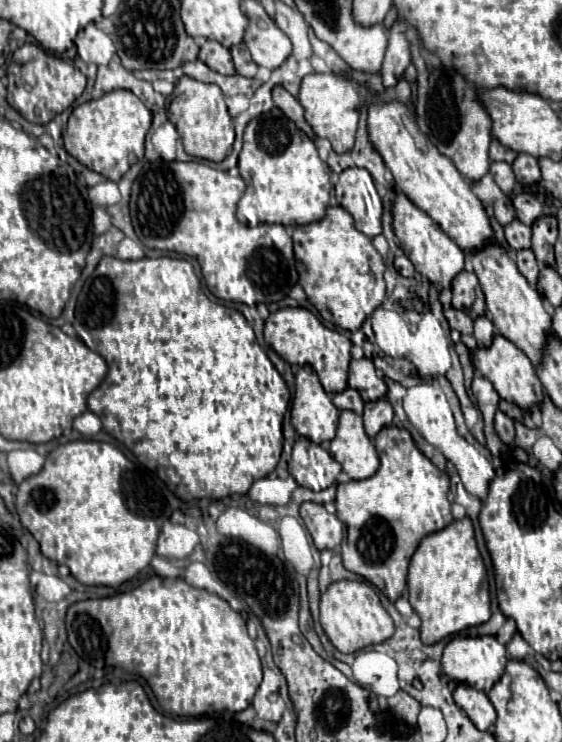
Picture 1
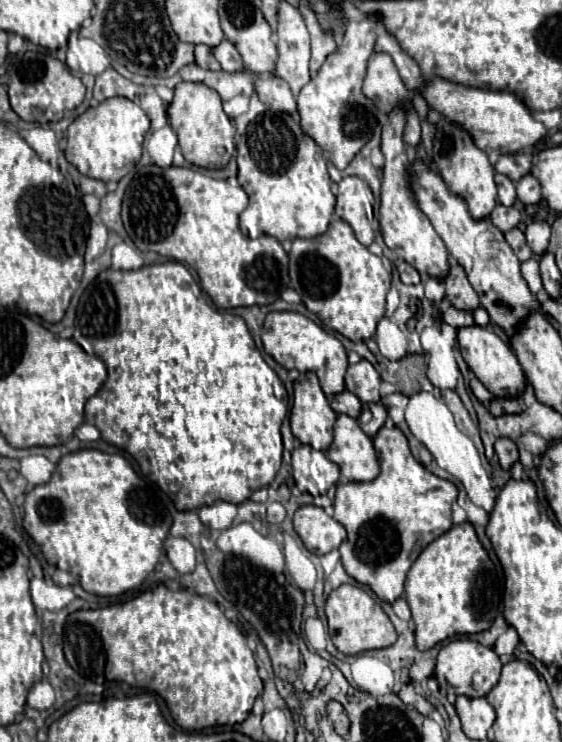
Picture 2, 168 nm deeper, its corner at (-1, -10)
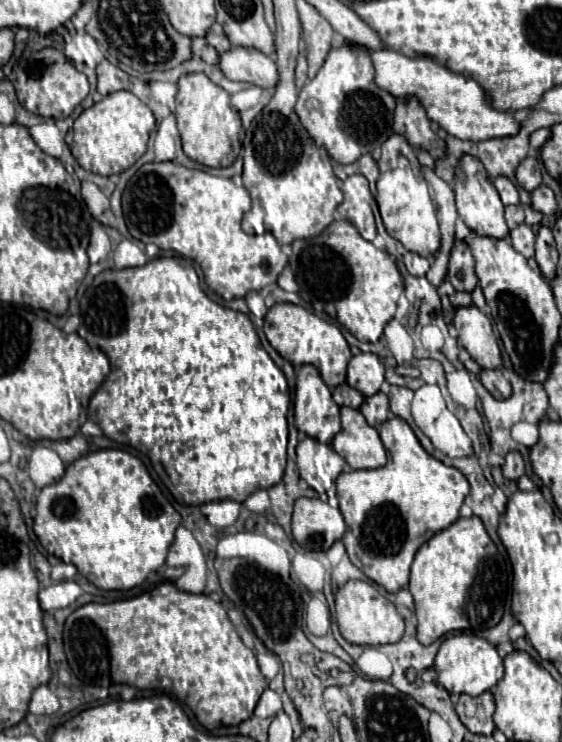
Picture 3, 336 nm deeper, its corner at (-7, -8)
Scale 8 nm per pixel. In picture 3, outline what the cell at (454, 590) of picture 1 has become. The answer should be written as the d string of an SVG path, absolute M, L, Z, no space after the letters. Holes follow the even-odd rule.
M458 518L420 546L410 570L410 594L416 604L418 640L432 644L454 630L488 630L502 620L510 600L512 574L490 540L480 518Z

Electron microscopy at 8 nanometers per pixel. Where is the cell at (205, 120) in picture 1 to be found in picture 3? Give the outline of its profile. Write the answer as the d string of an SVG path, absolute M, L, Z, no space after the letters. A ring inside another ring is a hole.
M186 74L178 80L178 94L176 94L176 110L174 110L182 148L190 160L196 160L204 166L222 168L230 166L238 152L240 152L240 114L230 106L230 94L210 82L206 74Z

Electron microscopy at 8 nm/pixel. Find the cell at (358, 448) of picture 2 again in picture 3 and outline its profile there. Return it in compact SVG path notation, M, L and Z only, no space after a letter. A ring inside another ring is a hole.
M342 406L340 416L342 430L332 438L332 448L350 464L352 470L382 468L386 464L386 450L378 430L366 422L360 410Z

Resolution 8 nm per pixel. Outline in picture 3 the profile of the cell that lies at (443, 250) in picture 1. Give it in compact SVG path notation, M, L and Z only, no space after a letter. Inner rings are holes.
M392 134L382 144L382 156L378 160L380 178L378 178L378 210L384 220L388 234L402 242L410 252L430 256L436 254L440 248L440 228L436 218L436 208L432 204L428 184L422 176L422 166L418 164L412 146L398 134Z

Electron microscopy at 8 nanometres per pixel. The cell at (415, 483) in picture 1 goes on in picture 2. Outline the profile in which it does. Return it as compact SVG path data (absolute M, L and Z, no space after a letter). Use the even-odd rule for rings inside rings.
M384 426L374 436L374 444L380 460L378 478L356 484L356 490L348 490L348 484L338 484L334 520L348 532L346 542L340 546L344 570L356 582L370 586L380 600L392 604L404 594L406 574L420 550L452 528L450 508L456 502L458 488L432 472L428 474L410 454L408 440L398 428Z

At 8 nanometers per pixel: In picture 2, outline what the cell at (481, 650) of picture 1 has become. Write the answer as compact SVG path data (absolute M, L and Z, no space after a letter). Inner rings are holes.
M463 638L452 640L450 644L446 644L440 650L434 676L440 684L440 688L446 692L464 694L470 698L480 698L480 696L486 696L498 684L500 670L502 670L502 662L492 648L482 646L470 638Z

